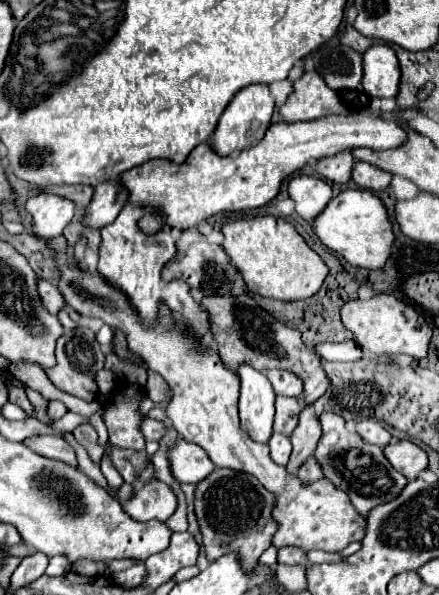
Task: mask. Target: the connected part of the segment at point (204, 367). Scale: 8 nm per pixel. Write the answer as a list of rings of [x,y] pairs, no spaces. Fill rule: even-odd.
[[[64,236],[40,240],[52,250],[54,262],[60,270],[58,290],[64,296],[64,302],[80,316],[98,318],[108,326],[122,330],[128,342],[128,350],[144,358],[150,370],[158,372],[170,384],[174,396],[166,406],[166,414],[172,420],[176,432],[186,442],[194,442],[204,448],[214,466],[248,472],[256,476],[268,492],[274,494],[276,502],[272,518],[278,524],[278,530],[272,536],[272,546],[296,546],[304,552],[340,552],[350,542],[364,538],[366,520],[356,512],[350,498],[342,490],[338,490],[328,478],[320,478],[316,482],[302,482],[298,474],[288,472],[284,466],[272,462],[268,444],[260,444],[248,438],[238,418],[238,374],[222,364],[218,352],[206,340],[190,334],[190,328],[182,322],[176,322],[176,318],[164,304],[158,308],[156,326],[148,328],[142,322],[144,318],[140,318],[138,310],[132,306],[130,298],[122,290],[116,290],[116,286],[108,284],[100,276],[100,272],[80,268],[76,260],[68,256],[68,240]]]

